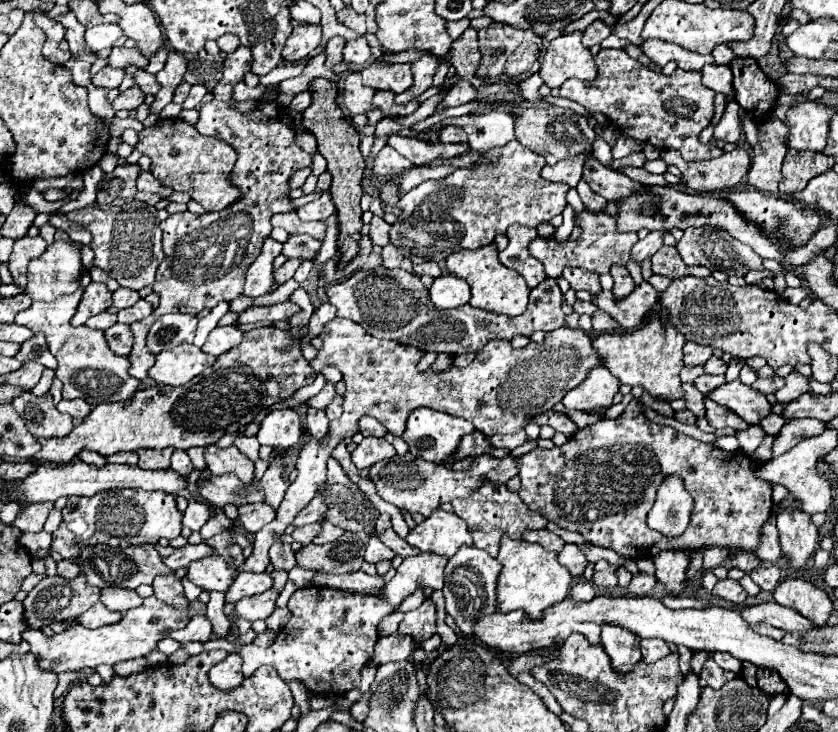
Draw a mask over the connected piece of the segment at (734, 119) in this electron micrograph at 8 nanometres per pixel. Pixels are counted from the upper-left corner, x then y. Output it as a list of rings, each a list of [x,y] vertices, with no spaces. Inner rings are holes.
[[[732,98],[726,102],[726,110],[724,110],[724,116],[722,120],[716,124],[716,130],[714,130],[714,136],[718,140],[726,140],[726,142],[738,142],[740,138],[740,128],[742,120],[740,120],[740,104]]]

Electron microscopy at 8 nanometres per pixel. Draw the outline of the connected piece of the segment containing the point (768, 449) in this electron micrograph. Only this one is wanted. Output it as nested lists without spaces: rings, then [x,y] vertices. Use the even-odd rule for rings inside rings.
[[[766,435],[762,444],[756,449],[753,454],[753,459],[758,463],[766,463],[768,460],[772,459],[772,445],[774,442],[774,436]]]

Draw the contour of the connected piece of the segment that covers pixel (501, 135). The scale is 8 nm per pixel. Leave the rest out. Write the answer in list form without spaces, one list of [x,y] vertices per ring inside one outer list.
[[[488,112],[476,116],[450,117],[431,128],[456,125],[468,132],[468,144],[472,150],[486,150],[492,146],[504,146],[514,140],[514,118],[502,112]]]

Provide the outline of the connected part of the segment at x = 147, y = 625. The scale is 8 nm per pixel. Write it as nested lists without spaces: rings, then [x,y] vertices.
[[[152,595],[150,598],[144,598],[142,606],[130,610],[118,624],[112,624],[112,626],[88,630],[80,624],[74,624],[68,630],[54,634],[54,636],[46,636],[42,630],[28,628],[22,638],[30,644],[30,652],[38,658],[40,668],[54,672],[54,674],[62,674],[62,672],[72,672],[72,670],[82,670],[82,668],[96,668],[100,664],[112,666],[114,662],[146,656],[148,652],[156,650],[156,644],[158,640],[164,638],[166,630],[184,628],[196,612],[204,612],[204,610],[206,606],[194,600],[190,602],[188,612],[178,612]]]

